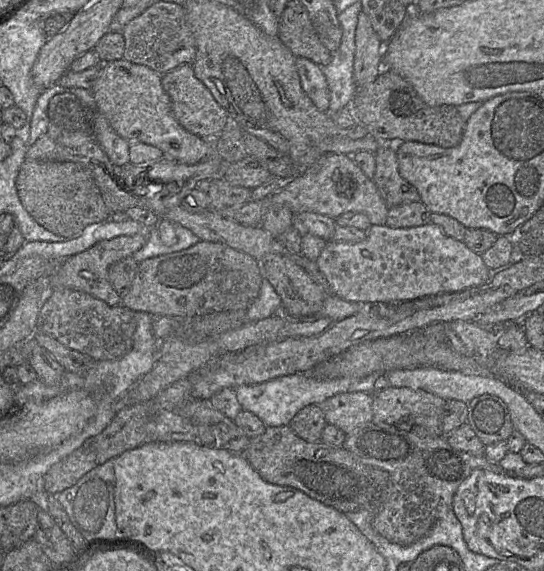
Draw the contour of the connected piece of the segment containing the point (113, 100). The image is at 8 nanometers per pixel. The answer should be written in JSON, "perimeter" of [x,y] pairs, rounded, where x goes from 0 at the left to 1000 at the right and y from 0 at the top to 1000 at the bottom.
{"perimeter":[[[228,102],[189,110],[167,161],[184,198],[211,231],[239,250],[285,256],[301,268],[301,275],[346,289],[371,284],[395,270],[393,243],[368,242],[327,215],[313,170],[298,151],[298,131],[278,119]]]}

